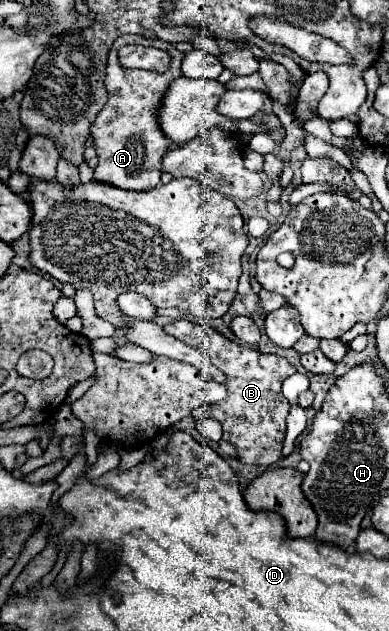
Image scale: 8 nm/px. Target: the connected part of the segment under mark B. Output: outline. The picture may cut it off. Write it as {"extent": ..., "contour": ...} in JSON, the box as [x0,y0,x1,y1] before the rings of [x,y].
{"extent":[163,319,297,467],"contour":[[[177,319],[163,325],[163,331],[205,353],[205,357],[209,357],[209,361],[217,369],[221,369],[221,373],[227,377],[225,379],[227,397],[219,403],[197,409],[193,413],[195,419],[203,417],[217,419],[223,425],[223,439],[235,445],[239,461],[247,465],[267,465],[267,467],[275,465],[283,457],[282,442],[285,438],[286,418],[290,411],[290,403],[281,393],[281,383],[297,369],[285,357],[265,355],[249,345],[233,343],[215,329],[195,321]]]}

